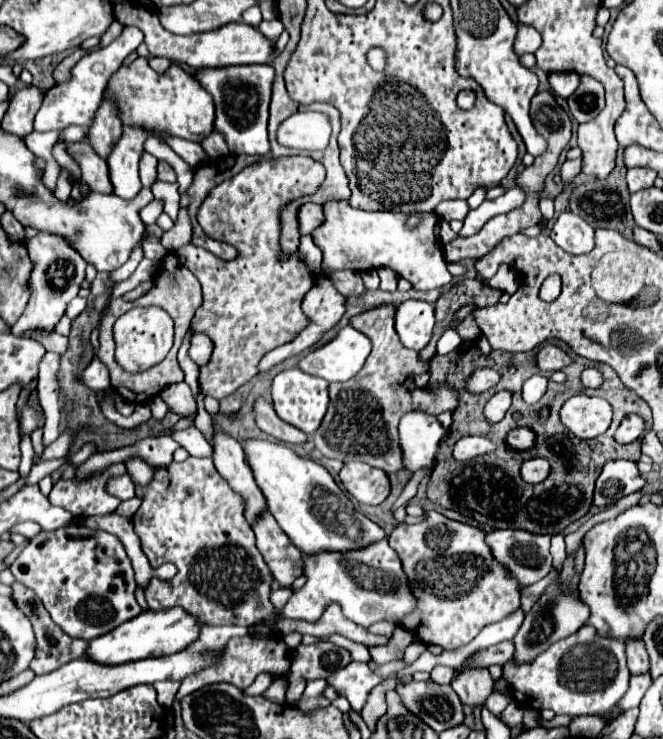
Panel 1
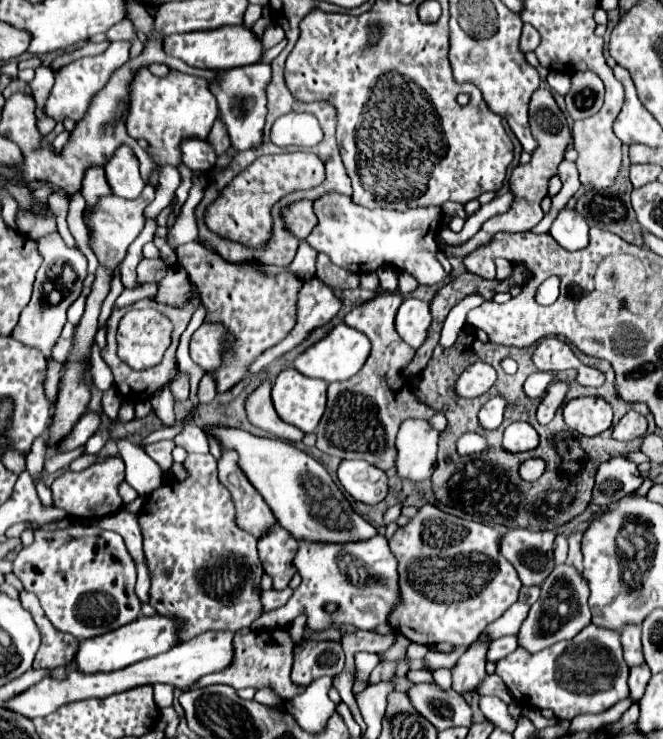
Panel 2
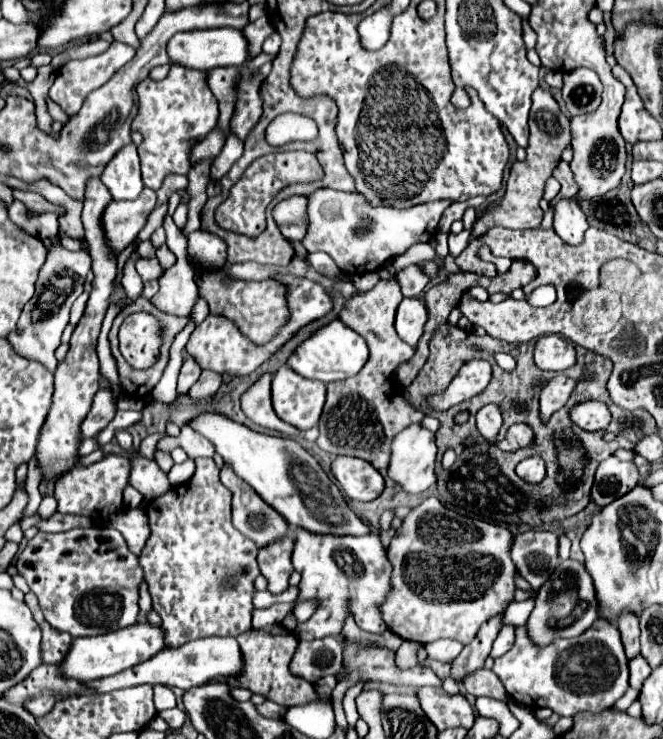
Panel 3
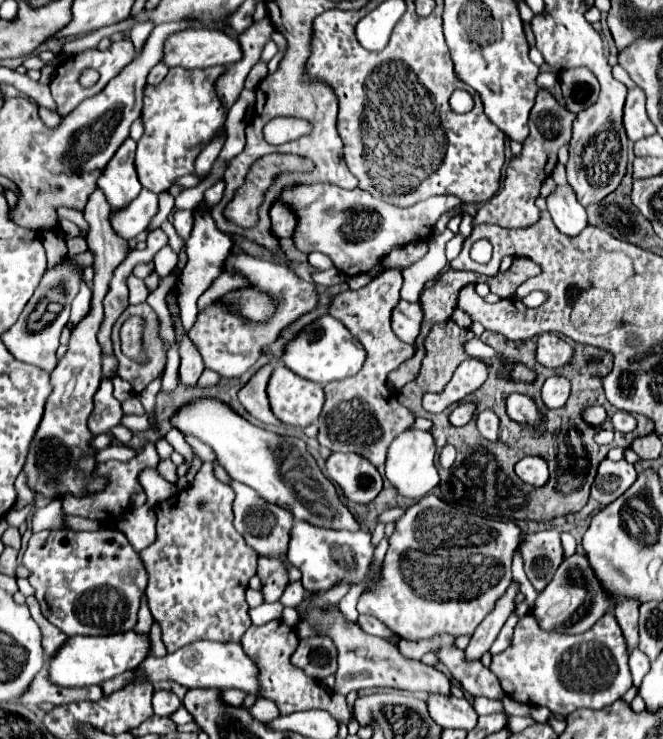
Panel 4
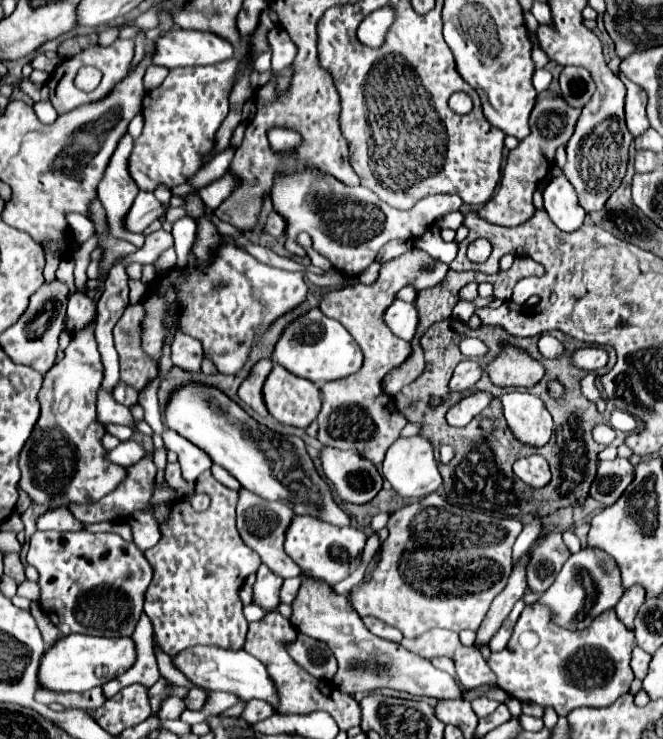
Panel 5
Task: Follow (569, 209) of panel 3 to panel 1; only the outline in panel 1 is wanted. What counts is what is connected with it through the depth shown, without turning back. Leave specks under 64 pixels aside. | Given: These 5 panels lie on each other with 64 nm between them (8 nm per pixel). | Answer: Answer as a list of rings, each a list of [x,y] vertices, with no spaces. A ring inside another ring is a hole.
[[[564,212],[550,230],[550,238],[568,254],[588,254],[594,248],[594,228],[580,216]]]

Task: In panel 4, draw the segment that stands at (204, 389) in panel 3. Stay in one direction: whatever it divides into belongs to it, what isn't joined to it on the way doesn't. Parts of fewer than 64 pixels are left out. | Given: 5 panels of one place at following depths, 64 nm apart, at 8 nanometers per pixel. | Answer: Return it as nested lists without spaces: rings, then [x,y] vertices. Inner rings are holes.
[[[205,368],[200,376],[200,380],[196,382],[196,386],[198,388],[210,388],[210,386],[216,386],[218,382],[220,382],[220,376],[214,370]]]

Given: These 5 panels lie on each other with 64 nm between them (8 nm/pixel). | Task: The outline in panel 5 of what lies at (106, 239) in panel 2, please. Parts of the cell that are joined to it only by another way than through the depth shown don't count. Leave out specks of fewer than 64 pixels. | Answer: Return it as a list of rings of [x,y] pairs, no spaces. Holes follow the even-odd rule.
[[[140,192],[130,208],[130,212],[124,218],[124,228],[128,232],[144,232],[154,220],[160,218],[164,212],[162,204],[156,200],[152,192]]]

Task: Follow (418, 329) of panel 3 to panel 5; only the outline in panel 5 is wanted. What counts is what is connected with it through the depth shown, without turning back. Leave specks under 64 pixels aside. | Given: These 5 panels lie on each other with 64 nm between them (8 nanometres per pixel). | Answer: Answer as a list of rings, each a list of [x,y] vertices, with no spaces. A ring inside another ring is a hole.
[[[394,300],[394,304],[386,310],[384,320],[398,338],[410,342],[416,334],[416,326],[418,326],[418,310],[414,304]]]

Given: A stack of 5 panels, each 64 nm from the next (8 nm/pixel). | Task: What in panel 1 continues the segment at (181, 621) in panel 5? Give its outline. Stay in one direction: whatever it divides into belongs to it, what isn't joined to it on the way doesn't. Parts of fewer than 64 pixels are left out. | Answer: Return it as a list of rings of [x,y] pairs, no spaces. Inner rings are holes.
[[[190,456],[182,464],[172,462],[168,466],[156,466],[152,480],[146,486],[136,486],[136,496],[142,504],[132,516],[132,524],[152,570],[166,562],[172,562],[178,568],[178,574],[172,580],[150,578],[146,586],[146,602],[150,610],[182,606],[188,612],[198,614],[200,620],[210,626],[232,622],[248,628],[262,620],[272,620],[274,632],[280,636],[290,632],[316,638],[342,634],[366,646],[384,646],[390,642],[390,636],[370,634],[366,628],[344,618],[336,604],[328,606],[318,622],[282,618],[280,610],[270,602],[274,576],[256,548],[250,524],[246,524],[244,500],[218,474],[212,458]]]

